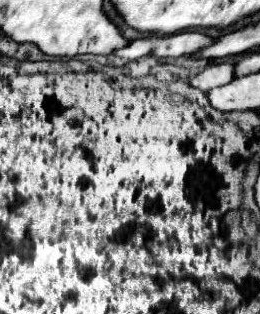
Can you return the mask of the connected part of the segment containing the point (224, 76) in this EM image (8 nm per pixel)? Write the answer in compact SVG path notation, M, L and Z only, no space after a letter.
M209 65L203 73L189 79L189 85L201 91L209 91L213 87L227 85L229 81L233 81L233 65Z

